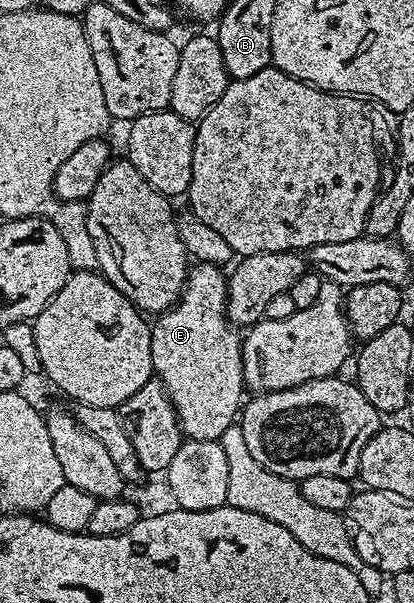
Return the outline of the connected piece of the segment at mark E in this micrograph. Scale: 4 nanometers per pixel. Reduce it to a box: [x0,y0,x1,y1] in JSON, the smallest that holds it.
[150,263,246,440]

